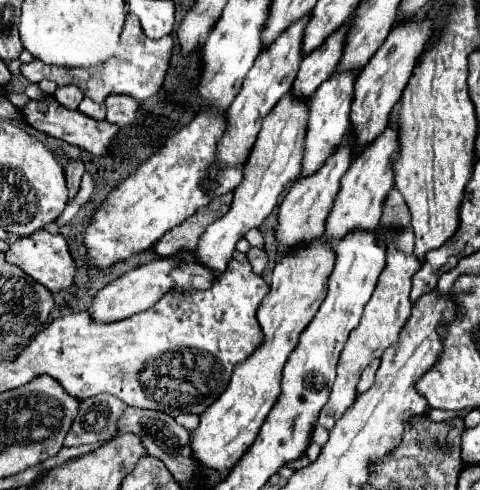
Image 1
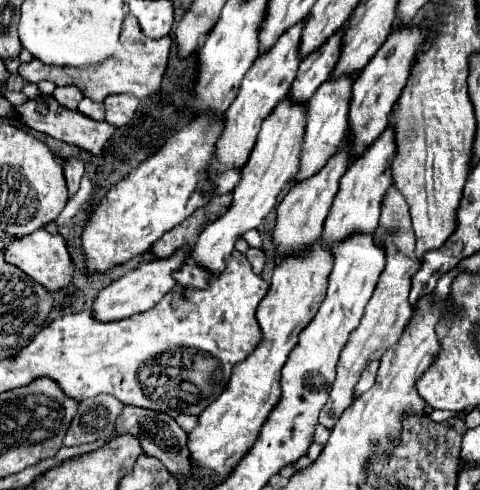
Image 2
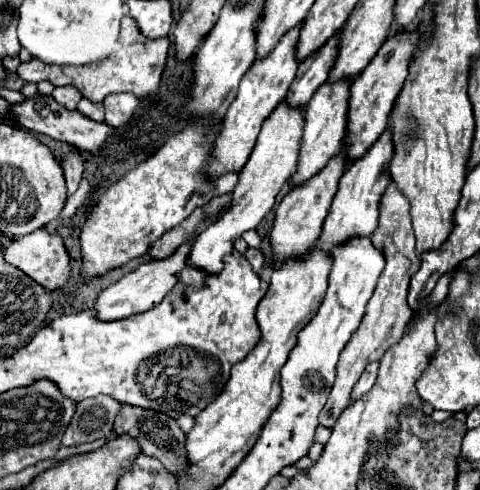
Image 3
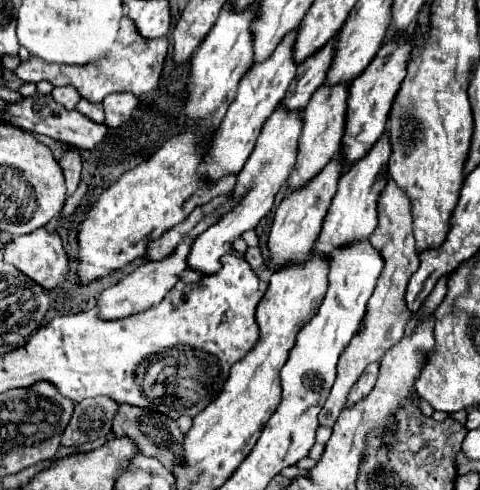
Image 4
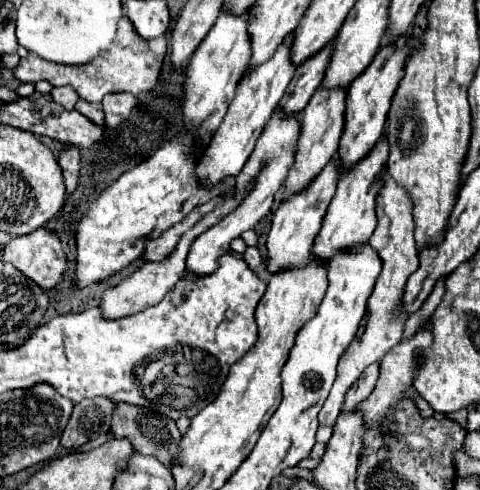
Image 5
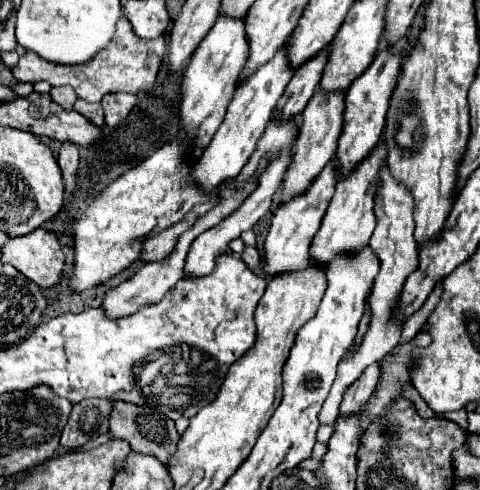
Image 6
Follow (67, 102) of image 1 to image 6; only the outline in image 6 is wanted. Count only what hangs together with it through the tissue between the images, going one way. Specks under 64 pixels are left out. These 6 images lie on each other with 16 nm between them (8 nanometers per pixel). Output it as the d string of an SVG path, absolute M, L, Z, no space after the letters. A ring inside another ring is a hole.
M60 86L60 88L52 88L50 90L50 96L52 100L56 100L56 104L60 104L64 110L72 110L74 108L74 102L78 100L76 92L68 86Z

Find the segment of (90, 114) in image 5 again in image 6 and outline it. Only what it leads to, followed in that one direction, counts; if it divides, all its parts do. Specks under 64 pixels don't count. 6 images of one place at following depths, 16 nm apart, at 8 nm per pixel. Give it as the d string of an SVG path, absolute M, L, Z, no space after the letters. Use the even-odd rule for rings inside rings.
M78 100L74 104L74 110L80 112L82 116L86 116L92 124L98 124L98 126L104 124L104 112L102 112L102 106L100 104L90 104L86 100Z

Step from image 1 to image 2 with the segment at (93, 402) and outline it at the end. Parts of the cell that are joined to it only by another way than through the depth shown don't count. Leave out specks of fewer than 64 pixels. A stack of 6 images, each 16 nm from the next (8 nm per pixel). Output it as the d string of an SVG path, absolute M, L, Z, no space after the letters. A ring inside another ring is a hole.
M100 394L82 400L78 406L76 420L72 420L64 446L80 446L96 440L110 440L116 434L116 416L124 410L124 404L110 396Z

